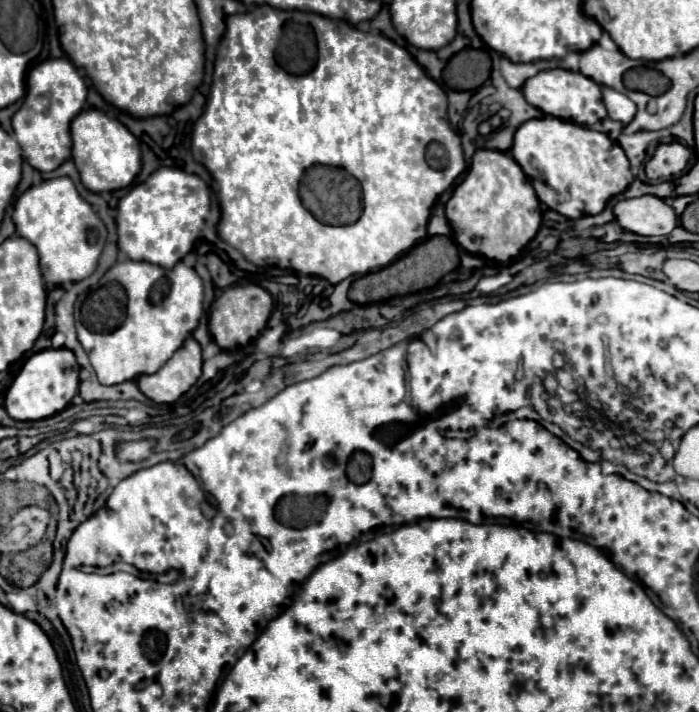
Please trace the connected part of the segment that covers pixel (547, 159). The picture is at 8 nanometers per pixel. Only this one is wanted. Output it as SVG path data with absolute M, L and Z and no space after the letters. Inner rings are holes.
M550 115L518 127L512 157L528 175L538 199L570 219L600 213L610 197L620 195L632 183L630 161L616 141L606 133Z

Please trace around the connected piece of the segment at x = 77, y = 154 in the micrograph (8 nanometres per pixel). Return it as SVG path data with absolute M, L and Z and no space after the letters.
M84 109L70 125L72 135L72 161L80 171L80 179L86 189L94 193L116 191L128 187L140 173L140 143L118 119L108 117L100 109Z

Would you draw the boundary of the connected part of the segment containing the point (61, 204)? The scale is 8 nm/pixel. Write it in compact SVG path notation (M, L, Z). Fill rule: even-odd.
M56 177L32 185L18 197L12 219L16 233L38 249L40 269L48 285L82 281L94 273L108 233L92 205L80 197L70 177Z

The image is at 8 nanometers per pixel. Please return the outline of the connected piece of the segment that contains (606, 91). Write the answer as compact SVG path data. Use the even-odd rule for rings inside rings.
M602 87L602 99L606 109L608 109L608 117L614 121L620 121L624 125L628 125L634 115L636 115L636 105L620 91L614 91L610 87Z

